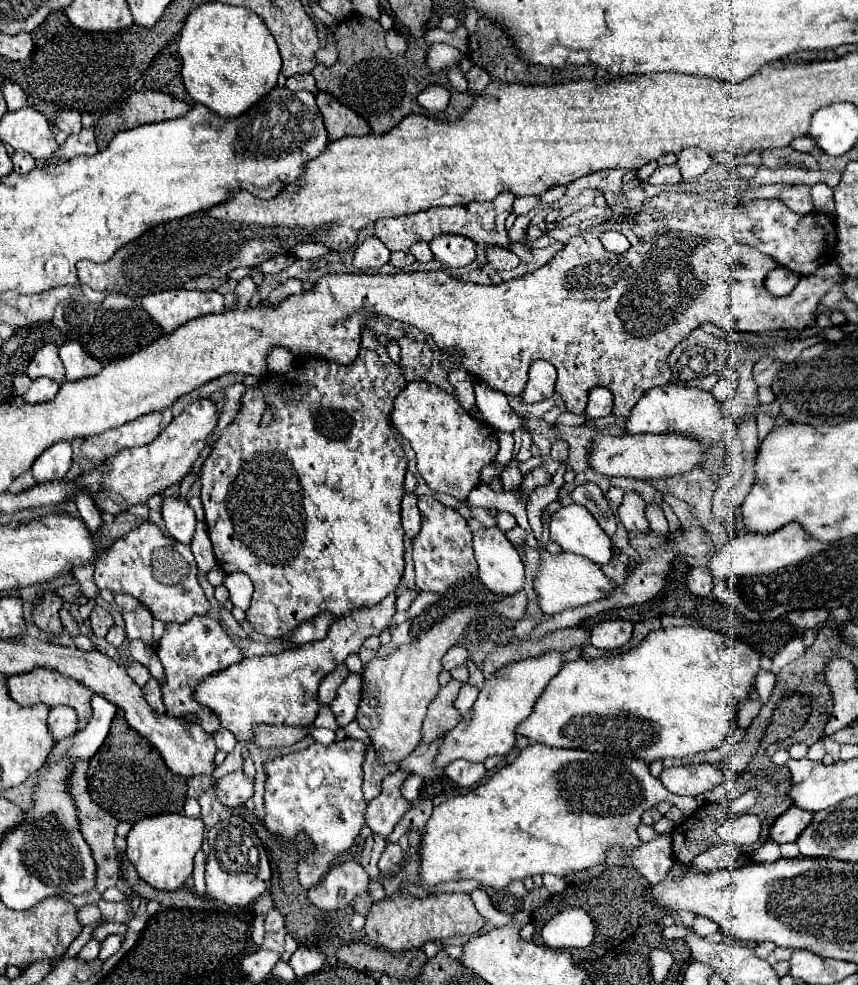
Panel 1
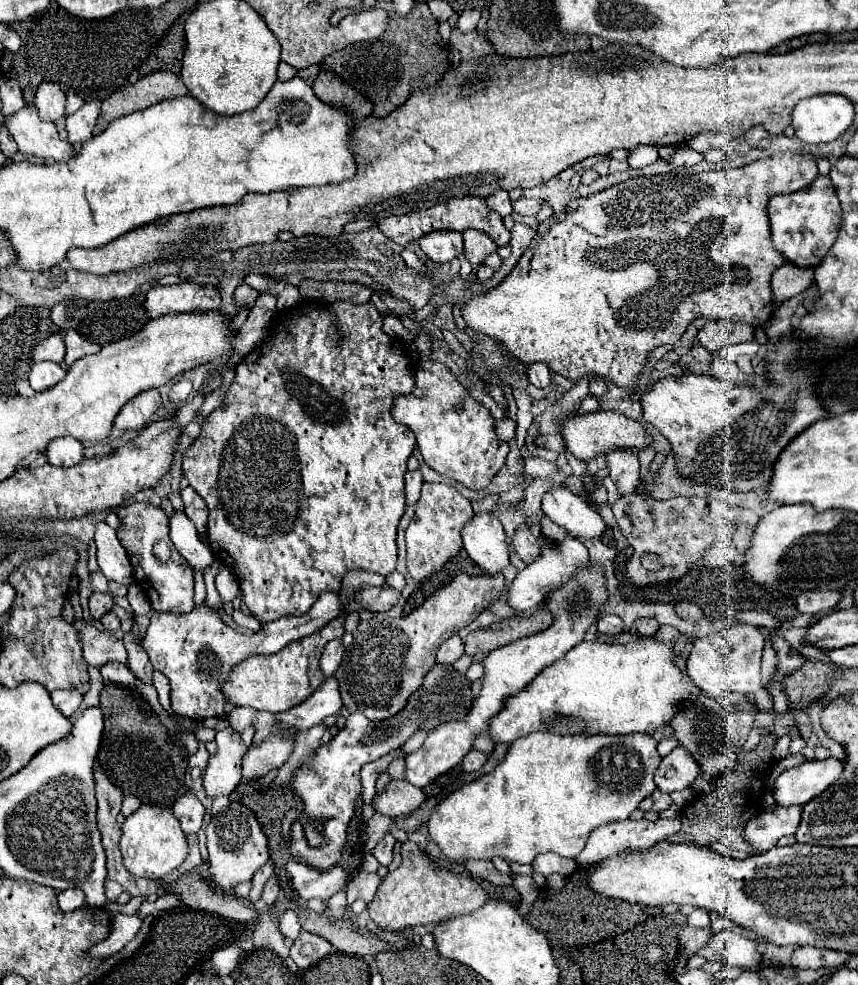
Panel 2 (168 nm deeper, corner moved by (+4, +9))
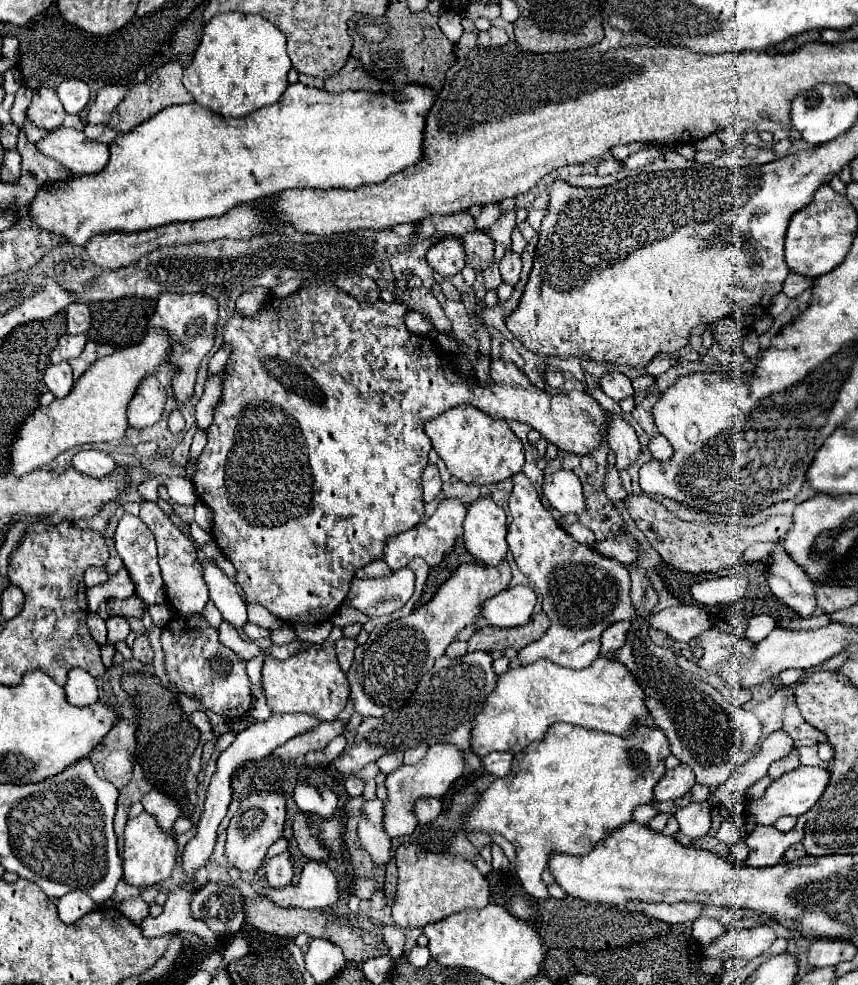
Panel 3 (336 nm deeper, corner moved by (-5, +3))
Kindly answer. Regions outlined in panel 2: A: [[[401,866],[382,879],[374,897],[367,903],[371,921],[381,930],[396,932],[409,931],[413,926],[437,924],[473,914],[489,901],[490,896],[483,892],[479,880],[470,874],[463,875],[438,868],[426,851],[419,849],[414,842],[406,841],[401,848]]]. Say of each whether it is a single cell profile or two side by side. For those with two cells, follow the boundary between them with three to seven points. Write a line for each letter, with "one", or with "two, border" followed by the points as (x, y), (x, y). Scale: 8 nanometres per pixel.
A: one

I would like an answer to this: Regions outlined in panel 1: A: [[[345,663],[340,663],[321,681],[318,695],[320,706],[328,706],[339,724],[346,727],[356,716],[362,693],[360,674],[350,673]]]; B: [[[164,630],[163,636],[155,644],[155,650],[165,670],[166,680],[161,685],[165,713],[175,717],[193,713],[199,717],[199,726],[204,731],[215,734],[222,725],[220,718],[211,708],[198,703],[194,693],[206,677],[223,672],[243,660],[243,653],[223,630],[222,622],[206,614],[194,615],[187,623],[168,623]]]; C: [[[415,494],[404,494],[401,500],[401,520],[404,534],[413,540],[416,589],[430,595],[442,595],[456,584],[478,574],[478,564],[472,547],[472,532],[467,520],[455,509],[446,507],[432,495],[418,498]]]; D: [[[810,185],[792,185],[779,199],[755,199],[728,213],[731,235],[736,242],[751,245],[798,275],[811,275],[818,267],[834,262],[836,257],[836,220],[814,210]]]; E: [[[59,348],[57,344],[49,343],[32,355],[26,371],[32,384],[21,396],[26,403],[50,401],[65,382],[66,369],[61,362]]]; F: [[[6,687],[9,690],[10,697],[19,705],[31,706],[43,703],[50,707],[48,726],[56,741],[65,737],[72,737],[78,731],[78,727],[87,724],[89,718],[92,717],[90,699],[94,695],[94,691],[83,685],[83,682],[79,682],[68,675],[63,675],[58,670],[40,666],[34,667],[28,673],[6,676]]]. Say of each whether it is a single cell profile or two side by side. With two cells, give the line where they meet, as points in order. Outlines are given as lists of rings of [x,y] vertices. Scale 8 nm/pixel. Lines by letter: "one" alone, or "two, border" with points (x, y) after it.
A: two, border (349, 672), (338, 685), (334, 697), (328, 705)
B: one
C: two, border (418, 498), (417, 507), (421, 521), (420, 528), (413, 538)
D: two, border (778, 199), (797, 213), (807, 213), (814, 210)
E: two, border (32, 380), (39, 376), (45, 376), (53, 378), (60, 384)
F: two, border (50, 708), (56, 704), (67, 704), (75, 712), (79, 725)

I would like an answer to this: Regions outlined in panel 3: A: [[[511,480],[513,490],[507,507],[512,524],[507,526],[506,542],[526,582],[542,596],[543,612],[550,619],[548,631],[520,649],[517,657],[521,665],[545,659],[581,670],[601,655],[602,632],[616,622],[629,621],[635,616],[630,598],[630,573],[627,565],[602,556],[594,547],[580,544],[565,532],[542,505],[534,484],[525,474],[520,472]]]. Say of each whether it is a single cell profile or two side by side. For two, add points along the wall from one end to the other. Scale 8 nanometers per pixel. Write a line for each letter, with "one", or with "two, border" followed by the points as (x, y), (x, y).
A: one

